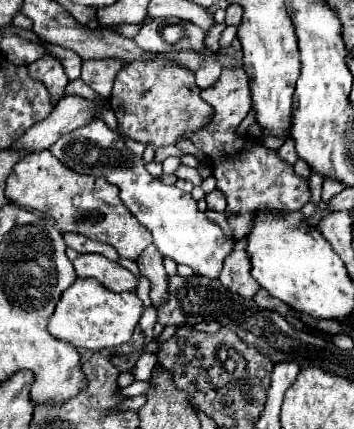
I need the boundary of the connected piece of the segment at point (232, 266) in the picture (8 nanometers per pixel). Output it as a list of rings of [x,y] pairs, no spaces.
[[[238,239],[234,245],[234,251],[224,261],[220,281],[232,293],[242,295],[242,299],[252,299],[254,293],[258,293],[260,285],[250,275],[250,261],[244,249],[246,249],[244,239]]]

